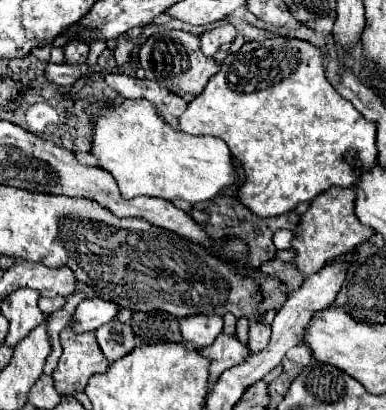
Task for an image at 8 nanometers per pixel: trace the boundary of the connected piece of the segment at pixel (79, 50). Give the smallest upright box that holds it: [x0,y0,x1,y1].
[62,38,88,64]

